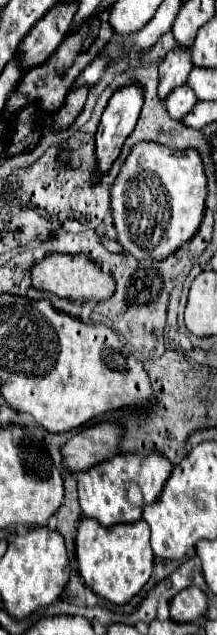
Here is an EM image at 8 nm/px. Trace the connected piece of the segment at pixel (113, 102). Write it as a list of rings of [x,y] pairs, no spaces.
[[[138,81],[124,85],[108,101],[108,107],[104,109],[96,133],[96,157],[100,173],[106,173],[112,161],[118,157],[122,143],[136,127],[142,107],[144,107],[144,89]]]

